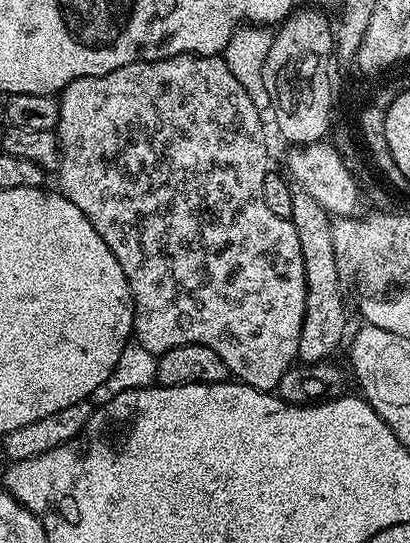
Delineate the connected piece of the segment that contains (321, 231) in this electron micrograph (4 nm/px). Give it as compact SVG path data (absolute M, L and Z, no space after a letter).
M301 190L294 192L292 214L288 217L296 226L296 238L300 238L300 254L304 254L306 275L306 313L300 326L297 359L303 364L330 360L333 352L342 344L346 332L346 304L342 301L342 290L338 286L340 277L336 266L336 250L332 250L332 218L312 198L312 194Z

